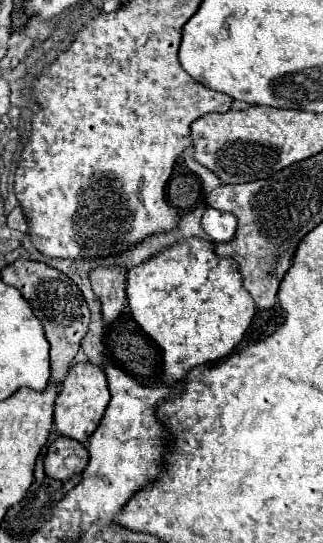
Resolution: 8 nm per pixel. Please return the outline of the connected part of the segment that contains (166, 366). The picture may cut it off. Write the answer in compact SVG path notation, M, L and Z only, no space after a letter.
M201 238L183 240L179 242L179 246L175 246L175 250L167 250L167 254L159 254L159 258L151 258L151 262L143 262L143 266L129 270L125 292L133 320L161 348L161 382L165 386L185 378L187 372L199 364L229 356L243 340L243 334L255 316L255 302L251 294L243 290L239 270L231 266L229 258L219 258L215 252L211 252L211 242L205 242Z

